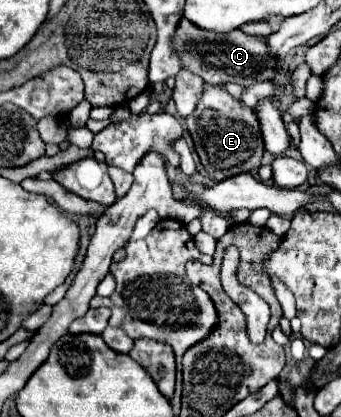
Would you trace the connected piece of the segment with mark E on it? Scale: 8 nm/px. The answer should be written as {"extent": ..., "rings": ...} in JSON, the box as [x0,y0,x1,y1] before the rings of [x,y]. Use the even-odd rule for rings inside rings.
{"extent":[187,86,265,182],"rings":[[[205,86],[205,94],[195,112],[187,116],[187,130],[193,136],[201,164],[217,182],[241,172],[253,172],[261,166],[265,142],[261,138],[257,114],[253,108],[231,98],[221,86]]]}

